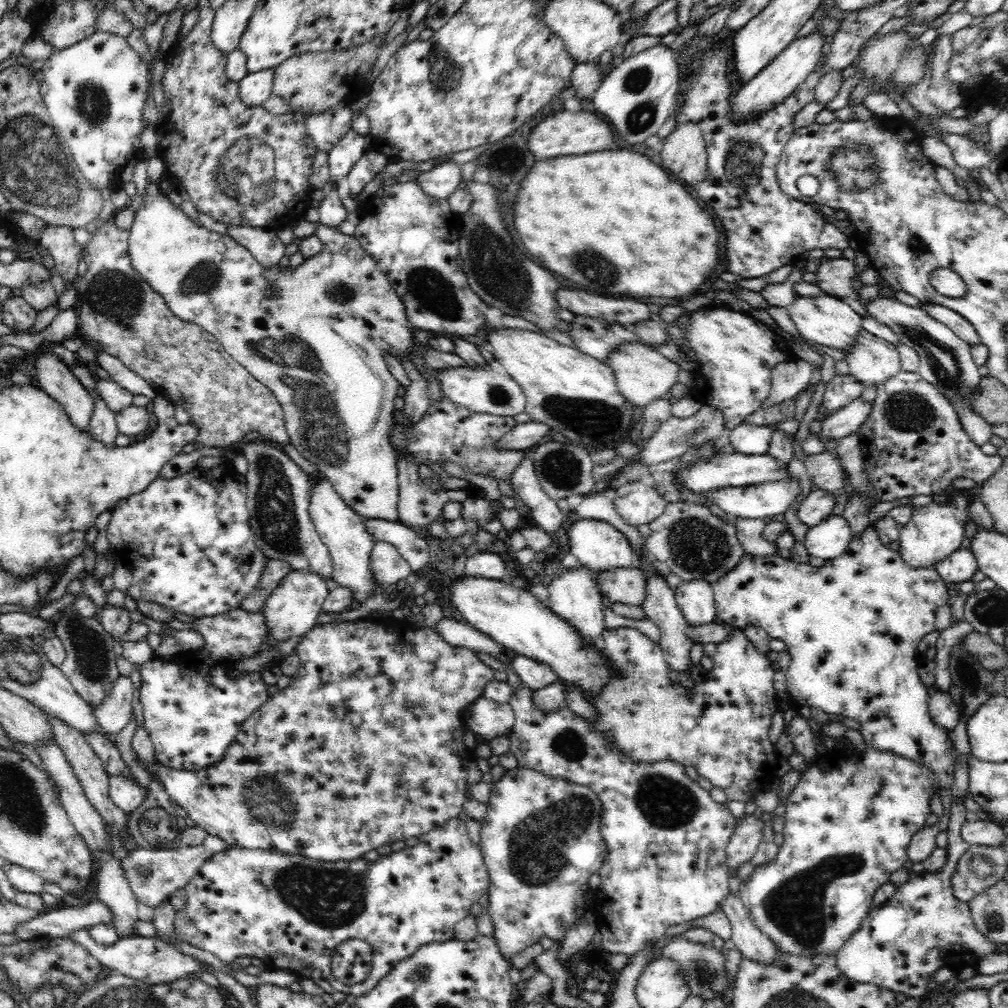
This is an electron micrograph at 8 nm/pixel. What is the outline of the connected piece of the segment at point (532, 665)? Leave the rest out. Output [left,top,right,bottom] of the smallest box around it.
[510,654,558,691]

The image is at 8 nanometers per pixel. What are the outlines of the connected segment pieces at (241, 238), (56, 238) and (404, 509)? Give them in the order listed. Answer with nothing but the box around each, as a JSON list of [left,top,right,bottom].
[[226,223,286,269],[35,224,82,283],[397,457,468,533]]

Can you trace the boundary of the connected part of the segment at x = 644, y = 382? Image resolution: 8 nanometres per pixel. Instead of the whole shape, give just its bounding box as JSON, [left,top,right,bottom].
[606,344,679,407]

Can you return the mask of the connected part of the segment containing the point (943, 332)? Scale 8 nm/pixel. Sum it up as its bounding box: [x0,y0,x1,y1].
[862,296,992,447]

